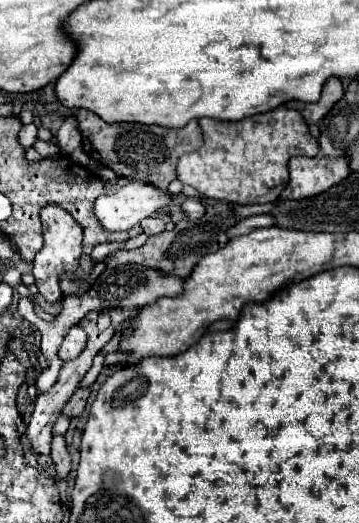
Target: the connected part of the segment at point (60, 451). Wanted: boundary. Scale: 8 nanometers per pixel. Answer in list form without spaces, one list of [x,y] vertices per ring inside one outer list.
[[[54,435],[52,437],[52,451],[50,451],[50,457],[56,465],[56,471],[60,477],[66,477],[72,469],[70,465],[70,455],[68,455],[68,449],[66,449],[66,439],[64,435]]]

